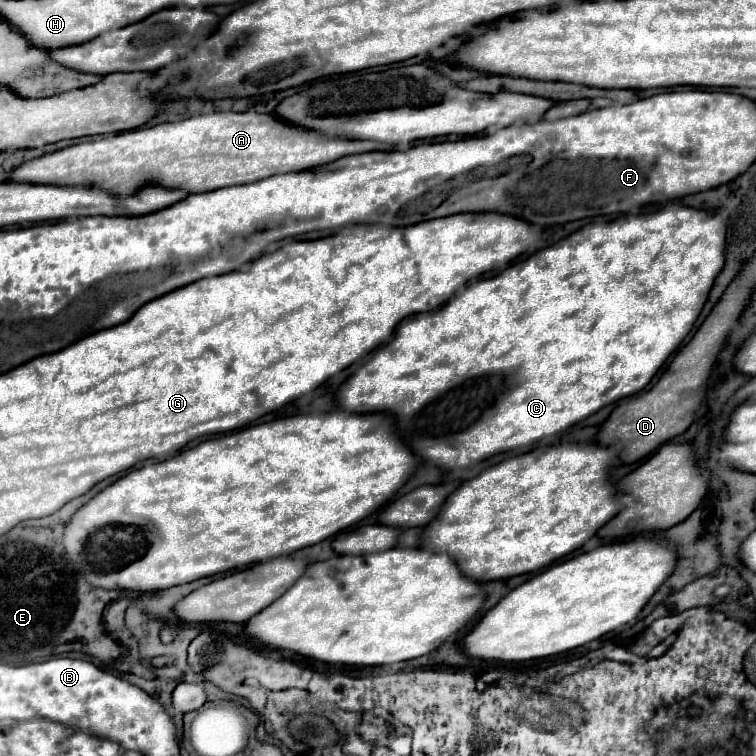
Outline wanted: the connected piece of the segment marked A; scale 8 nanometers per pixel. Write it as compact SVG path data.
M247 111L247 113L211 113L211 115L195 115L189 119L181 119L175 123L161 123L155 127L147 127L147 129L135 129L135 131L127 131L127 133L119 133L119 135L111 135L99 141L87 141L87 143L79 143L79 145L71 145L41 157L35 157L31 161L25 161L23 165L19 165L17 169L13 169L7 177L7 181L15 179L17 183L55 183L55 185L79 185L79 183L95 183L95 187L107 187L107 191L115 191L115 195L131 195L131 191L135 191L135 187L143 187L143 183L163 183L163 187L187 187L187 193L207 193L207 191L215 191L215 189L223 189L223 187L233 187L233 185L245 185L245 183L255 183L261 179L267 179L271 175L279 175L279 173L291 173L291 171L307 171L313 167L319 167L323 163L331 163L335 159L347 157L347 155L355 155L355 153L367 153L367 151L391 151L395 147L391 147L389 143L375 143L375 141L367 141L367 143L359 143L357 139L323 139L323 135L319 135L319 131L299 131L297 127L287 127L287 123L279 123L279 119L275 119L275 115L269 113L255 113L255 111Z

